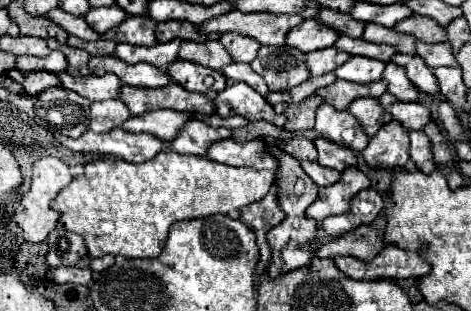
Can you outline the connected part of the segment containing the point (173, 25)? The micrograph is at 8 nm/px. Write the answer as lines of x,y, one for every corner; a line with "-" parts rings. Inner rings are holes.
165,21
165,23
157,23
157,39
161,43
173,41
173,39
181,39
181,41
207,41
209,35
201,35
197,31
197,25
189,23
189,21

